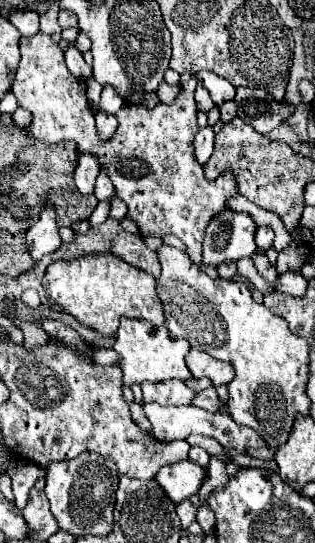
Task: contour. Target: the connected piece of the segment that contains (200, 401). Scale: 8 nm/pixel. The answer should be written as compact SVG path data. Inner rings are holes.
M209 386L209 388L207 388L207 390L203 390L203 392L199 392L191 404L193 404L193 406L199 406L199 408L203 408L209 412L225 410L229 413L227 403L221 404L213 386Z

